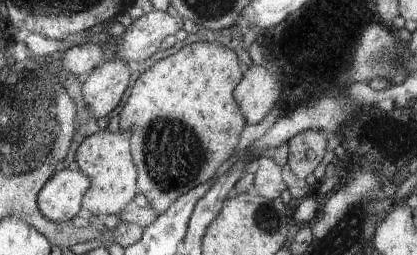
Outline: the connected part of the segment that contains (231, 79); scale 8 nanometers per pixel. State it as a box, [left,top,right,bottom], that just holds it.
[121,41,247,213]

